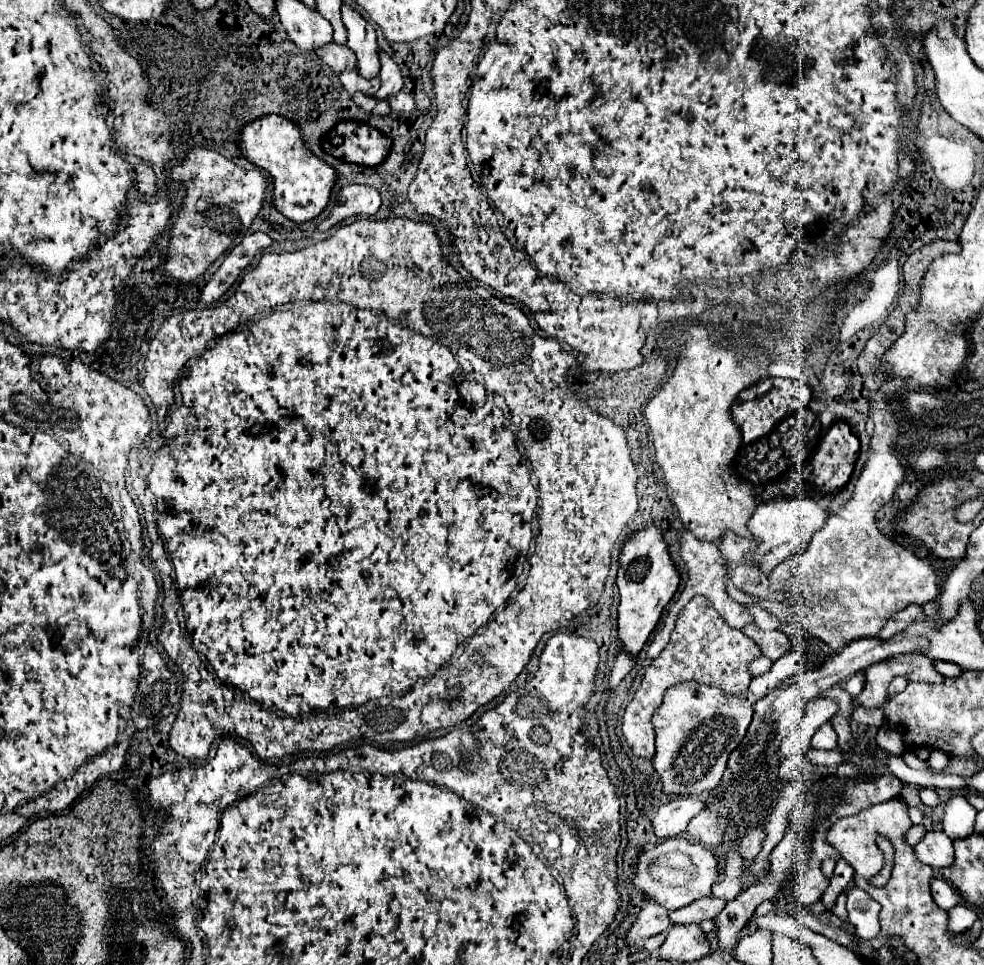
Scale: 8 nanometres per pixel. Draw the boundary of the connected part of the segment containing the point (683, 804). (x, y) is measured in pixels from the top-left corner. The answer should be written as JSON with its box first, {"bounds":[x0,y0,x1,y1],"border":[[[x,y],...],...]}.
{"bounds":[653,797,705,839],"border":[[[679,797],[673,799],[657,809],[657,815],[653,817],[653,829],[659,839],[669,839],[681,835],[689,821],[705,809],[705,803],[699,797]]]}

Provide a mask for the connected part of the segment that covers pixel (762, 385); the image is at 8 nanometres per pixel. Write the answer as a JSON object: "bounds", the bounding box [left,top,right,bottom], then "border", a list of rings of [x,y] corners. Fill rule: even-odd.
{"bounds":[731,377,811,443],"border":[[[769,377],[769,379],[755,383],[753,387],[741,391],[739,397],[731,405],[731,415],[733,415],[733,421],[737,423],[737,427],[743,435],[743,441],[751,443],[763,435],[767,435],[775,427],[777,421],[781,421],[785,415],[805,407],[809,401],[811,401],[811,389],[805,383],[795,381],[795,379]]]}

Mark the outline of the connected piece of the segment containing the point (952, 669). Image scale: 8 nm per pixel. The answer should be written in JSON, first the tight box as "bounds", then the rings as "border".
{"bounds":[934,661,961,677],"border":[[[935,661],[934,667],[943,677],[959,677],[959,673],[961,673],[961,667],[959,665],[945,663],[945,661]]]}

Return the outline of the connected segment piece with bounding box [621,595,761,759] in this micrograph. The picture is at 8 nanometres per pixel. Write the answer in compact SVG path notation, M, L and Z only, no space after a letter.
M693 597L693 601L679 613L677 625L671 631L671 641L663 649L663 653L645 669L641 687L637 689L633 701L627 705L623 715L623 737L633 749L635 755L653 759L655 755L656 734L651 725L651 715L659 707L663 693L669 685L681 681L699 681L705 685L715 685L725 689L729 695L745 693L751 681L747 671L747 663L759 657L759 647L741 631L731 629L725 621L719 619L719 613L711 607L705 597Z

